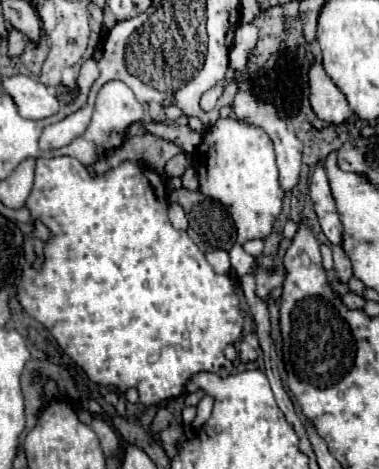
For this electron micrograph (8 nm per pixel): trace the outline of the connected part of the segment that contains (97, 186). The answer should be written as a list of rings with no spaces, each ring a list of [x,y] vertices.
[[[58,156],[58,158],[40,158],[36,162],[36,178],[34,188],[26,200],[26,206],[34,220],[40,220],[48,226],[50,238],[44,244],[44,264],[40,270],[24,270],[18,284],[18,302],[22,304],[24,312],[28,312],[32,318],[42,322],[48,332],[56,338],[58,346],[86,372],[86,376],[102,386],[112,386],[118,392],[126,392],[128,388],[136,388],[140,392],[140,402],[144,406],[160,406],[162,402],[176,398],[184,392],[186,382],[198,374],[198,372],[214,372],[218,376],[230,376],[232,374],[232,362],[224,358],[224,346],[234,344],[242,336],[242,316],[240,306],[234,296],[236,280],[232,276],[218,276],[212,272],[212,266],[206,260],[206,254],[200,250],[200,246],[182,230],[174,230],[168,220],[168,190],[160,174],[156,174],[150,168],[142,168],[138,162],[122,162],[116,168],[108,170],[102,176],[90,176],[86,168],[70,156]]]

